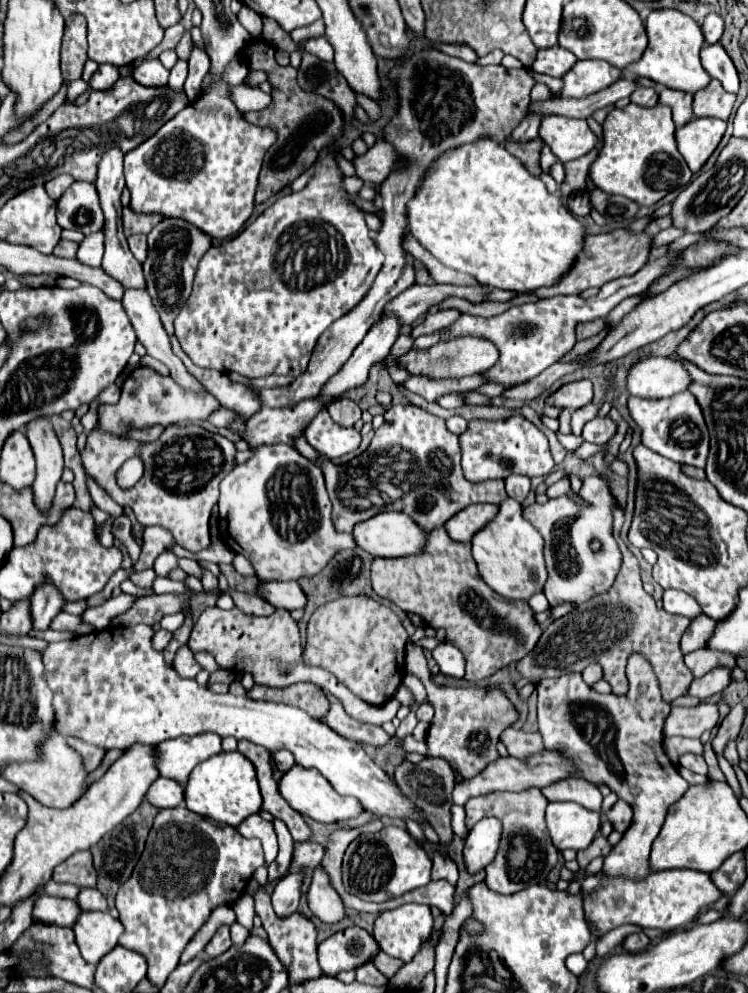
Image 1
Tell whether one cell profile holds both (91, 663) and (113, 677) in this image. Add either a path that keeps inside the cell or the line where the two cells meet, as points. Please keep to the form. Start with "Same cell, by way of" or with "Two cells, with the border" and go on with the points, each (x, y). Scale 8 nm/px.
Same cell, by way of (100, 669)

